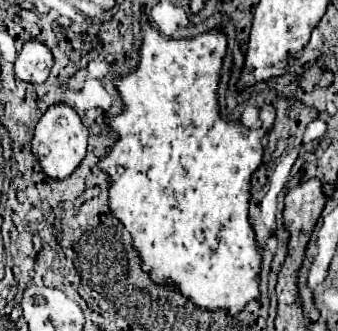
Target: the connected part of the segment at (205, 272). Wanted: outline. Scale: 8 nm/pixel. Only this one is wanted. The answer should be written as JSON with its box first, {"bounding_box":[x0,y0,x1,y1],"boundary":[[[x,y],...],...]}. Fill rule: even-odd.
{"bounding_box":[98,21,274,315],"boundary":[[[148,21],[142,23],[142,49],[140,49],[140,67],[136,73],[126,75],[116,79],[116,87],[122,95],[122,101],[126,105],[126,111],[110,117],[108,123],[112,129],[118,131],[120,139],[118,143],[110,149],[110,153],[98,163],[98,167],[102,171],[106,171],[110,175],[110,209],[112,215],[118,217],[124,227],[132,233],[134,237],[134,245],[138,247],[138,255],[142,259],[142,269],[152,273],[154,283],[176,283],[182,291],[182,295],[190,297],[194,305],[198,307],[206,307],[210,311],[216,311],[218,307],[224,307],[230,311],[230,315],[236,315],[238,311],[242,311],[242,307],[252,301],[258,299],[260,291],[258,291],[258,275],[260,275],[260,249],[256,247],[256,237],[254,231],[246,219],[246,211],[248,211],[248,201],[250,201],[250,177],[252,173],[262,165],[262,139],[268,133],[268,129],[274,123],[274,107],[266,105],[260,109],[260,119],[264,121],[264,125],[260,129],[246,129],[240,123],[230,123],[222,117],[218,101],[216,101],[216,89],[218,89],[218,81],[220,81],[220,67],[222,67],[222,59],[226,53],[226,37],[222,35],[222,31],[208,31],[202,33],[194,39],[170,39],[160,35],[160,31],[156,31]]]}

